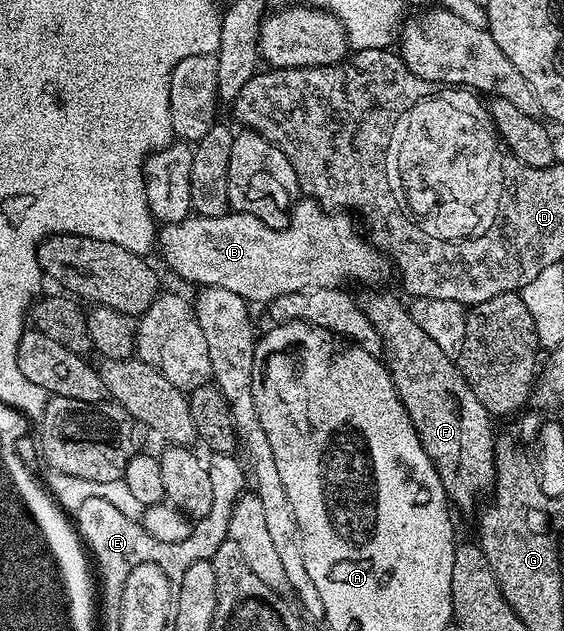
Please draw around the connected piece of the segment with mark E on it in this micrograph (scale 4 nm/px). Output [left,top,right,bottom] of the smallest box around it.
[74,454,245,597]

